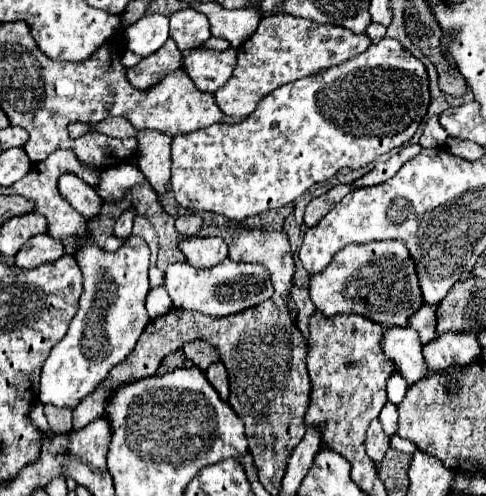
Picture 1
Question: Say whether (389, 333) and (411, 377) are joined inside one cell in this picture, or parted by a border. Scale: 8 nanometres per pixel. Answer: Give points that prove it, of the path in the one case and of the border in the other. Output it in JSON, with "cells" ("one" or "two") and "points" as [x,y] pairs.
{"cells":"one","points":[[400,354]]}

